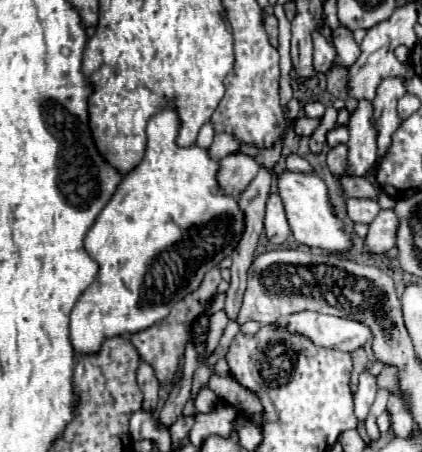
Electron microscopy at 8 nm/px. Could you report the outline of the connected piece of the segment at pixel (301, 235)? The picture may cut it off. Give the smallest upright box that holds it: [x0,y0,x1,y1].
[279,172,353,254]

